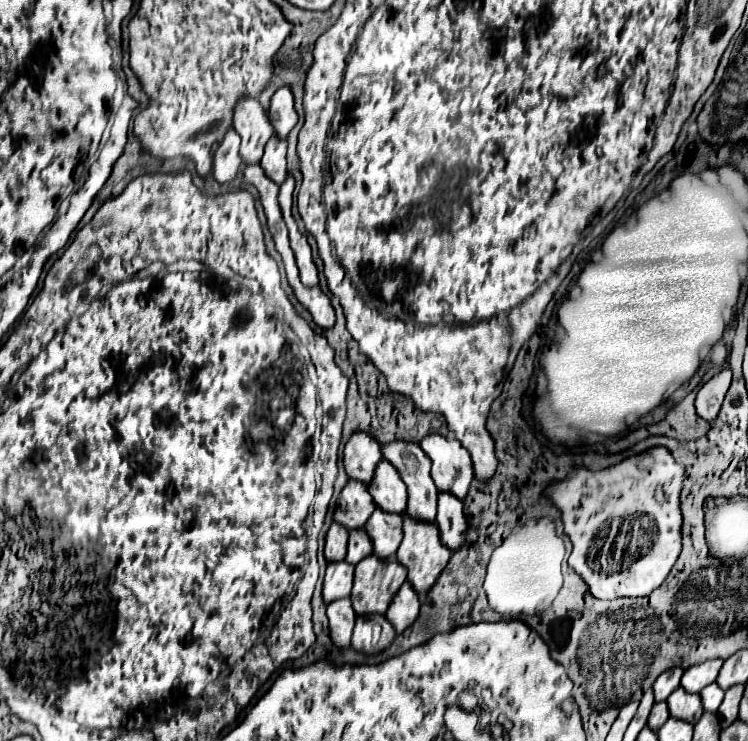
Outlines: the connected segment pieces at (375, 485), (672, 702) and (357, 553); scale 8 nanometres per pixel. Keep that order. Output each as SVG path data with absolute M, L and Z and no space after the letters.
M379 460L375 476L367 488L381 510L401 514L407 508L405 484L403 480L399 480L399 472L395 472L395 466L389 460Z
M677 688L669 698L669 712L671 716L679 718L679 720L687 720L691 724L695 724L699 720L699 716L703 714L703 704L701 704L701 696L699 694L689 694L683 688Z
M355 528L355 532L349 532L345 560L349 564L357 564L367 556L367 552L373 552L373 550L371 550L371 540L367 540L367 534L363 532L363 528Z

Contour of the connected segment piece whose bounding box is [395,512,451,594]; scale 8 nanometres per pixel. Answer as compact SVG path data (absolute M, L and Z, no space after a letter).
M403 512L403 540L401 546L397 550L397 560L407 568L407 580L411 582L411 586L417 592L429 592L429 588L435 584L437 576L441 574L441 570L445 568L451 550L447 546L443 546L443 542L439 540L439 526L437 524L419 524L417 520L411 520L411 516L407 516L407 512Z

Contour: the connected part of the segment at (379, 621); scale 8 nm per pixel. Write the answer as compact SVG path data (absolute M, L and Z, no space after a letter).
M371 614L371 616L357 616L351 646L355 650L363 650L367 654L377 654L391 644L395 638L395 630L385 616Z

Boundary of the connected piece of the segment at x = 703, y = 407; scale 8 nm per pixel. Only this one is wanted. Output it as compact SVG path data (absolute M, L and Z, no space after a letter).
M723 368L717 376L713 376L709 382L703 384L703 388L699 390L697 394L697 400L695 400L695 408L697 408L697 414L705 420L715 420L719 410L721 410L721 404L723 404L723 398L729 390L729 384L731 384L731 370L729 368Z

